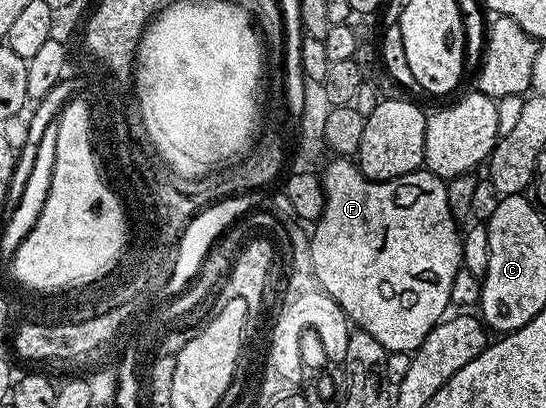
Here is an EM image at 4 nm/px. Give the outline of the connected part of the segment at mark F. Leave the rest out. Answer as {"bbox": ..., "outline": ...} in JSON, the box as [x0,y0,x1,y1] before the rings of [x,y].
{"bbox":[308,157,463,352],"outline":[[[335,157],[326,166],[326,171],[321,171],[322,186],[326,190],[326,207],[321,218],[318,219],[313,227],[310,239],[310,257],[308,259],[309,269],[312,271],[314,281],[322,285],[322,290],[328,296],[332,296],[332,300],[336,300],[336,304],[340,304],[340,308],[346,313],[347,319],[357,329],[368,332],[372,337],[381,344],[387,352],[391,350],[405,350],[413,352],[420,348],[420,344],[424,344],[424,340],[428,336],[428,332],[432,332],[432,328],[443,321],[446,309],[450,306],[450,293],[454,290],[454,281],[458,278],[458,270],[463,269],[462,265],[462,240],[460,237],[459,223],[452,216],[452,212],[448,208],[448,192],[446,191],[446,182],[436,177],[425,168],[413,170],[411,174],[405,174],[399,178],[389,178],[386,182],[374,182],[371,178],[365,178],[362,171],[349,157]]]}

